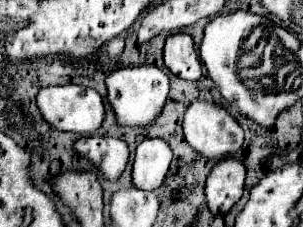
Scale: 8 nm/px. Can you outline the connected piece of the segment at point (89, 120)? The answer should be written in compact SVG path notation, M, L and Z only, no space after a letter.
M49 86L41 88L37 94L37 108L43 120L61 132L77 132L81 136L91 136L103 122L103 100L95 90L81 86Z

